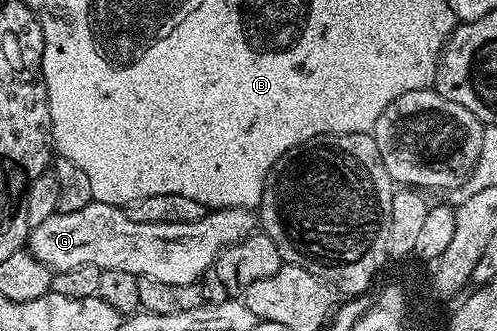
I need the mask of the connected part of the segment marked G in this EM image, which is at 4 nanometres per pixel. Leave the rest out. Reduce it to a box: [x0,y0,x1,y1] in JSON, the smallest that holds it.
[27,200,258,284]

